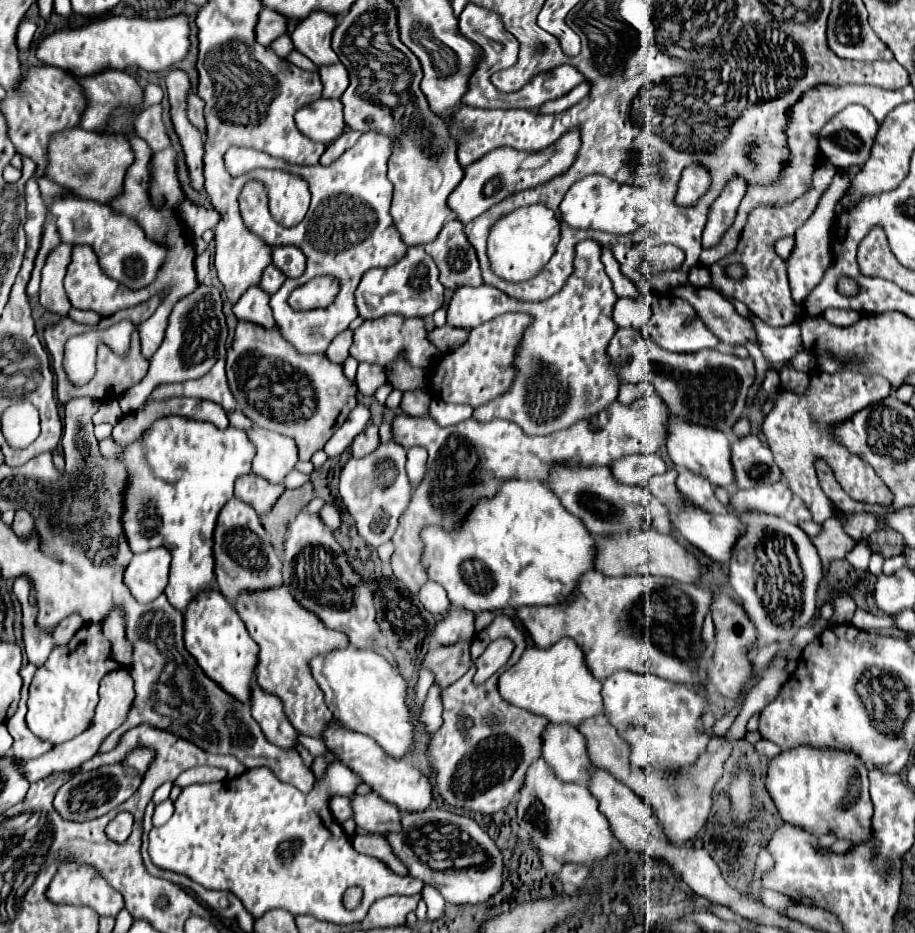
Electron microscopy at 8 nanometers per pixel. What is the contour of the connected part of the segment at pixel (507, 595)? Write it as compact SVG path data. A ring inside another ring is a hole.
M510 479L502 483L494 499L478 501L460 525L452 527L450 531L444 527L426 525L420 531L420 539L424 543L422 565L426 567L428 579L446 589L452 607L466 607L466 611L474 613L504 607L516 609L524 605L556 605L558 595L568 597L576 589L578 579L594 567L594 539L590 537L588 529L578 517L560 505L558 497L544 483L538 483L536 479Z

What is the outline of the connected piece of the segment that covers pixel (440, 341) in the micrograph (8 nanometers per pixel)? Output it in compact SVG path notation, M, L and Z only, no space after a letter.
M444 325L444 327L434 327L428 335L430 335L430 341L432 341L442 353L448 353L448 351L452 351L454 347L460 347L460 345L466 341L468 331L466 331L466 329L456 329L456 327Z

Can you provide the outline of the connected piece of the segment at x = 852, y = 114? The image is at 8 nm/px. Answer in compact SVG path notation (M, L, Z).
M848 105L842 109L826 127L818 133L818 147L824 157L824 161L832 163L838 169L846 169L852 165L864 165L864 161L870 157L870 147L874 143L874 137L878 133L876 119L860 105Z

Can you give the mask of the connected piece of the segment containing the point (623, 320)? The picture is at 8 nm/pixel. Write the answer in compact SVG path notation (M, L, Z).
M618 299L612 317L614 317L616 327L642 329L644 317L646 317L646 309L644 309L644 305L640 305L634 299Z

